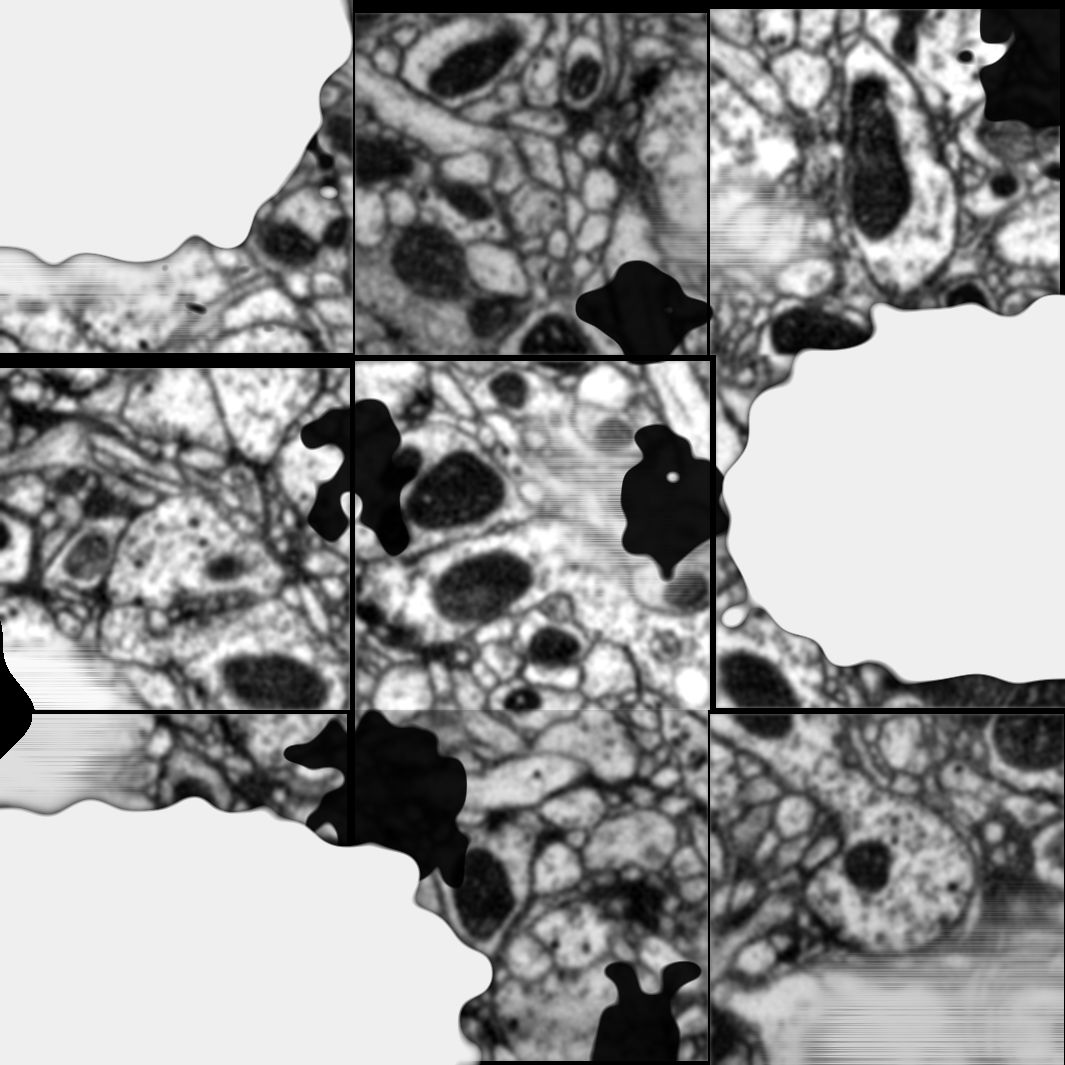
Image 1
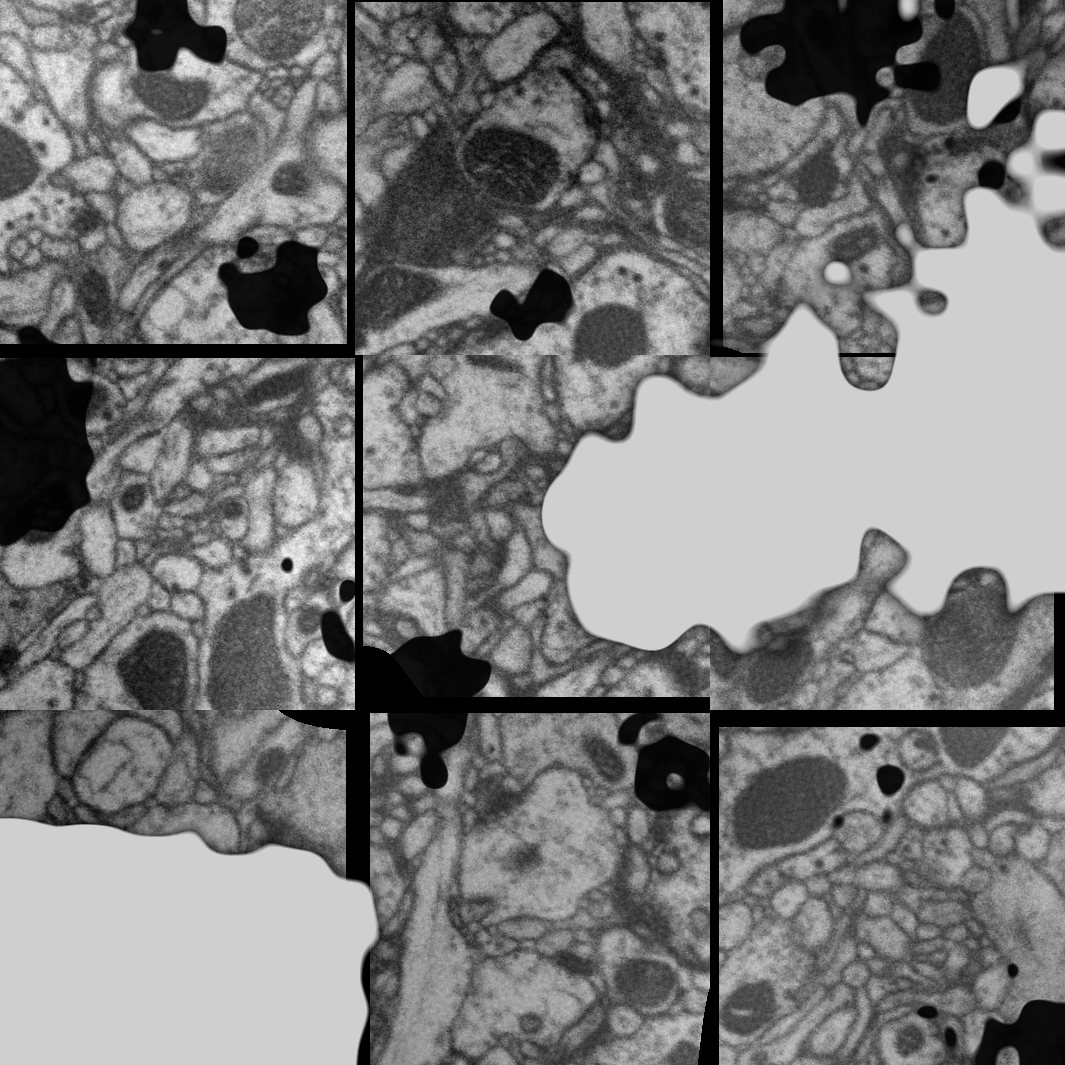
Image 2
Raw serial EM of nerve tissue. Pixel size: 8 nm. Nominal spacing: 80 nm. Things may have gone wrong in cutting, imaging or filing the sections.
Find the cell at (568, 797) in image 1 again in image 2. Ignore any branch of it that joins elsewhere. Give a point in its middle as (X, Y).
(825, 1040)

